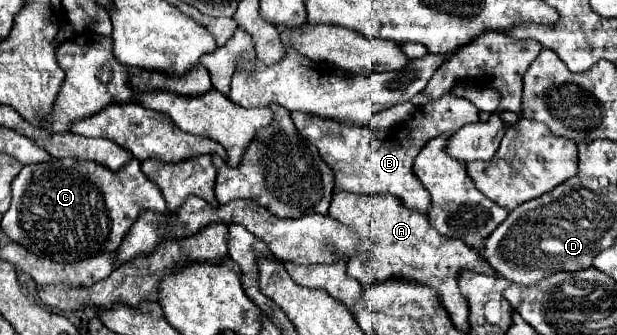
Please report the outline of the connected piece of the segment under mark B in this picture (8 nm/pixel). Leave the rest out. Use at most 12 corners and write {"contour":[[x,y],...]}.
{"contour":[[450,91],[404,127],[292,113],[334,171],[334,193],[394,195],[428,213],[414,175],[430,139],[476,123]]}

